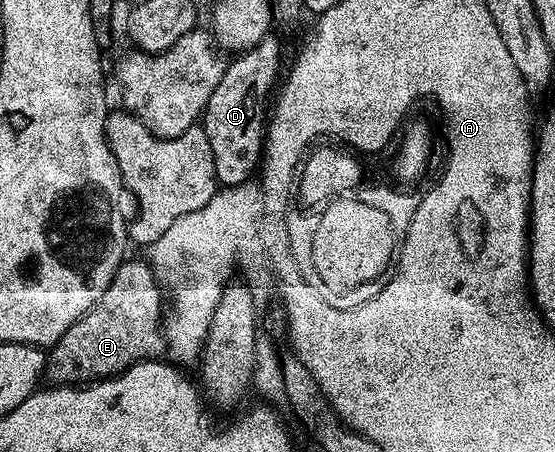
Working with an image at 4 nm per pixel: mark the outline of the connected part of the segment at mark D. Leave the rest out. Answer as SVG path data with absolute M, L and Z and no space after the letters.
M275 34L263 36L255 46L239 53L233 60L236 61L233 64L231 61L225 67L222 82L218 82L214 94L210 94L210 102L202 117L202 127L206 138L210 138L210 150L214 153L214 170L217 181L229 188L249 183L261 161L266 135L266 113L270 108L270 97L282 76L282 68L280 72L280 40Z

